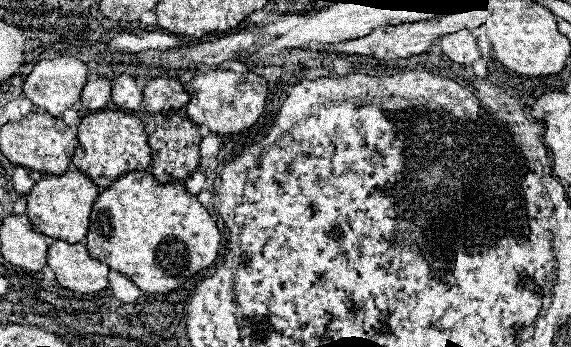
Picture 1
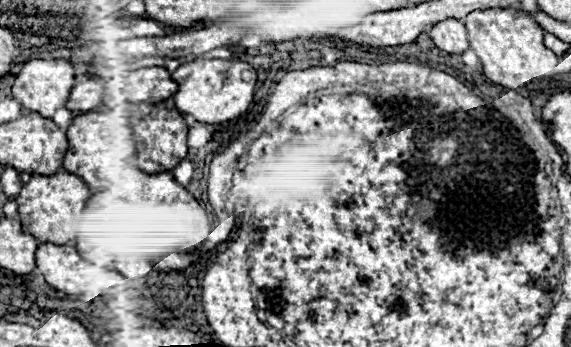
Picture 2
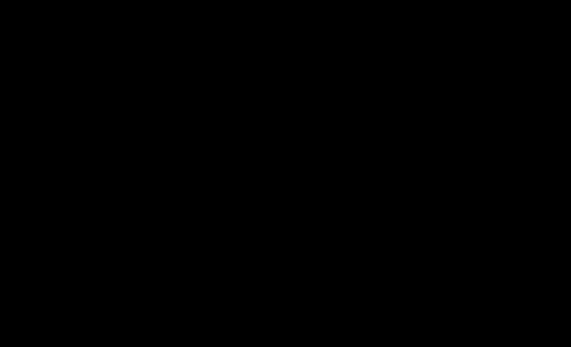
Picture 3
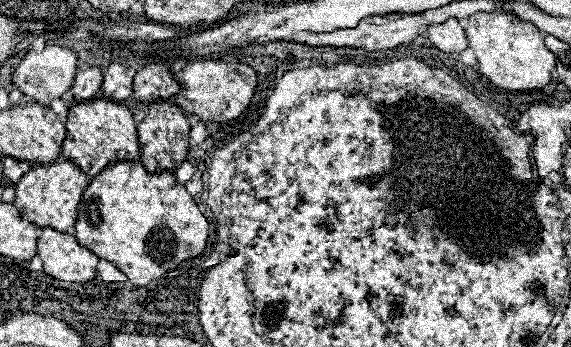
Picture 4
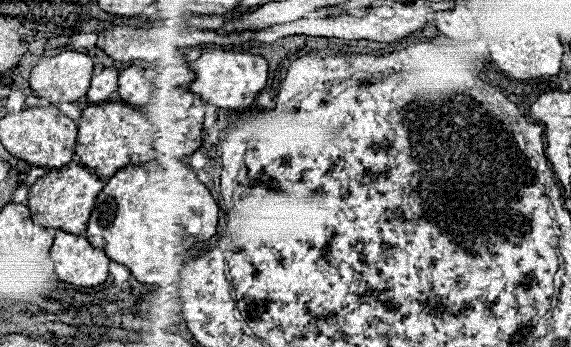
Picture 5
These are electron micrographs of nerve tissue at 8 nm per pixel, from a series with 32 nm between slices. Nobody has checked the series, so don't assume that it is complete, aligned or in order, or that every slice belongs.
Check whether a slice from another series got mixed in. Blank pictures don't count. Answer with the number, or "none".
none

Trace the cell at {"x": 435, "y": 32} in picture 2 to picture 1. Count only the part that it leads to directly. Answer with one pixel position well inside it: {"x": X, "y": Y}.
{"x": 462, "y": 46}

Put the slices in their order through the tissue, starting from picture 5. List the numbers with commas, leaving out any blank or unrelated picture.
5, 4, 1, 2

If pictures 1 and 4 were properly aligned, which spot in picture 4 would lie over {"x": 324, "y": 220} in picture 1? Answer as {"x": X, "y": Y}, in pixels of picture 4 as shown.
{"x": 312, "y": 211}

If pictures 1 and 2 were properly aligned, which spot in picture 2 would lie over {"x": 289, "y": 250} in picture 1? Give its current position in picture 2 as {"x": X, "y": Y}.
{"x": 302, "y": 225}

